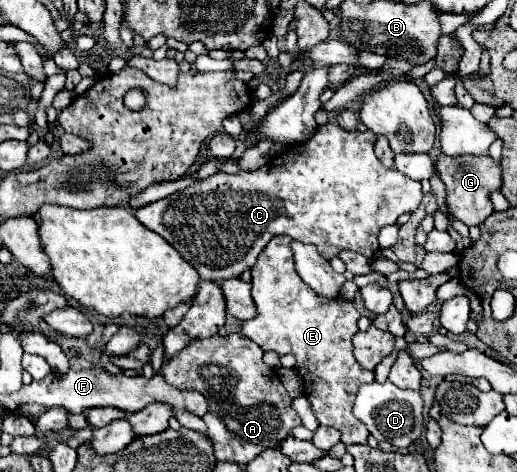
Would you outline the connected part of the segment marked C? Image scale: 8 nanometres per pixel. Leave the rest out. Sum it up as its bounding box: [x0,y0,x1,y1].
[135,123,423,283]

